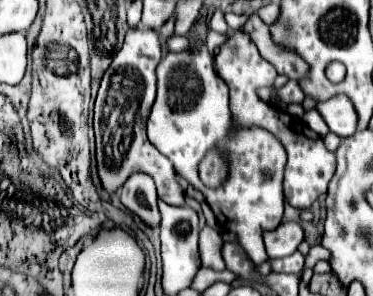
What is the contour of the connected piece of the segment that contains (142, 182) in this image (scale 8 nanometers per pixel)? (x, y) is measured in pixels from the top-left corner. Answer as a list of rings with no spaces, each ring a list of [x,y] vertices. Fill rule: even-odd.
[[[133,173],[121,187],[121,203],[135,215],[139,215],[147,225],[159,227],[159,209],[155,183],[147,173]]]

